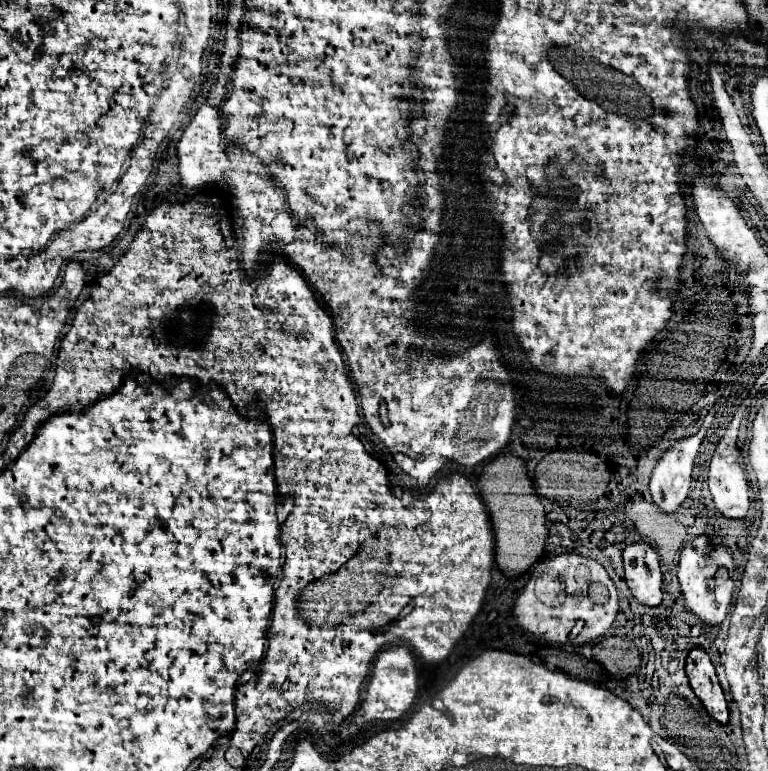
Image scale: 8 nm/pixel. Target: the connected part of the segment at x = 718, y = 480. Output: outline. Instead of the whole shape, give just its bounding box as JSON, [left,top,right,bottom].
[708,461,750,519]

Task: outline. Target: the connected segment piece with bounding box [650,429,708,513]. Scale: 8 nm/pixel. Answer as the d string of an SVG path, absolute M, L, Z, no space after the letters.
M700 429L700 433L686 437L672 449L664 451L662 459L654 467L650 477L650 493L660 511L674 513L688 497L694 457L698 454L707 430Z

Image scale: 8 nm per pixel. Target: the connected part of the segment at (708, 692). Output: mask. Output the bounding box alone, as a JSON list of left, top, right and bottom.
[686,649,728,725]

